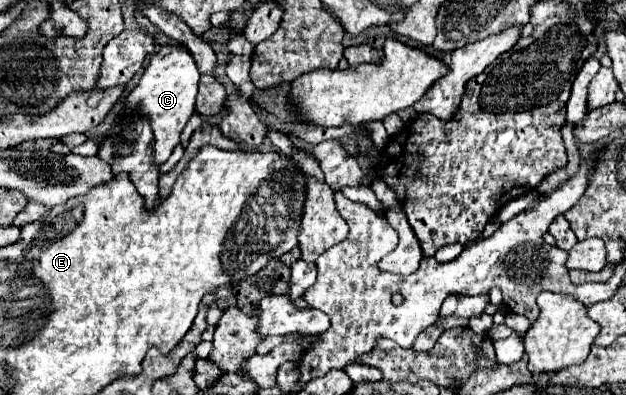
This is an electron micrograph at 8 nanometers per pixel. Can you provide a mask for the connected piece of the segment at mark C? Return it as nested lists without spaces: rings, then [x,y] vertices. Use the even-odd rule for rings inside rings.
[[[161,47],[153,53],[141,81],[123,101],[121,117],[147,117],[153,131],[153,163],[163,165],[175,145],[179,143],[181,131],[187,125],[195,109],[195,95],[199,83],[199,69],[185,47]]]

